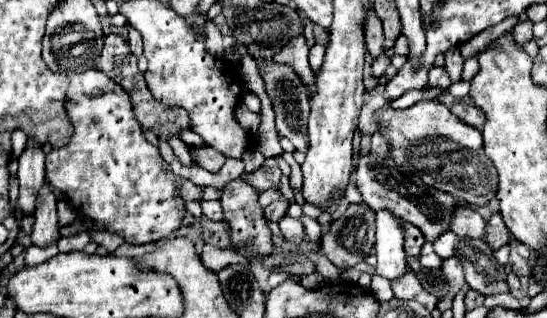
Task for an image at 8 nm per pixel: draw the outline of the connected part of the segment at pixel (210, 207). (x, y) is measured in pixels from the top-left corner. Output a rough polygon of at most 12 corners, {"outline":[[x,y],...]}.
{"outline":[[202,202],[206,218],[224,220],[220,202]]}

